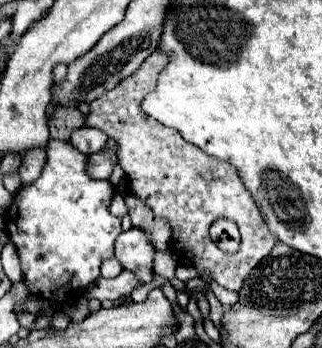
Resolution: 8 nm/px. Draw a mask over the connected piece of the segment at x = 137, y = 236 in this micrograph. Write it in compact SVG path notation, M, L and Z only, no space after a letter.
M132 228L128 232L122 232L116 238L116 258L122 264L124 270L130 270L136 274L142 282L152 282L152 260L154 260L154 246L140 228Z

